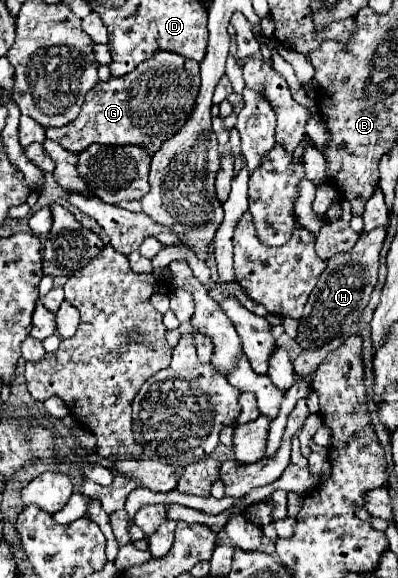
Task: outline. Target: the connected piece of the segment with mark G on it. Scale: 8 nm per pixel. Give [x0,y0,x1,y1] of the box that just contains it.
[47,52,197,156]

